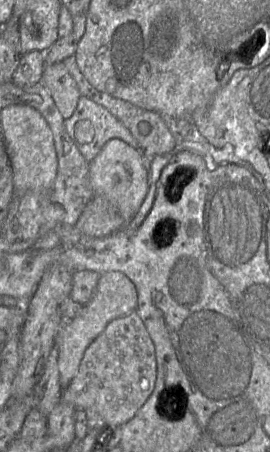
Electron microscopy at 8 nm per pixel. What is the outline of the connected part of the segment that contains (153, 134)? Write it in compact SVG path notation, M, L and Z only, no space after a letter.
M74 55L63 60L70 75L75 80L81 96L88 97L92 101L106 108L113 116L115 116L132 134L141 149L141 157L144 159L144 164L147 164L149 170L149 162L152 158L164 154L168 154L176 148L176 139L169 132L162 119L157 115L157 112L147 111L137 107L127 101L112 97L106 93L96 90L80 72L76 58Z

